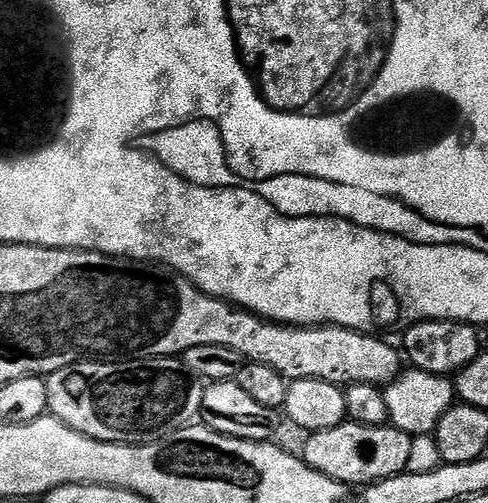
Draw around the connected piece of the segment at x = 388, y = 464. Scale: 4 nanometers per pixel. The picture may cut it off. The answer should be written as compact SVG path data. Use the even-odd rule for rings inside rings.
M344 422L328 430L309 433L300 455L308 467L347 486L375 484L377 480L399 476L408 469L412 437L393 426L364 426Z

